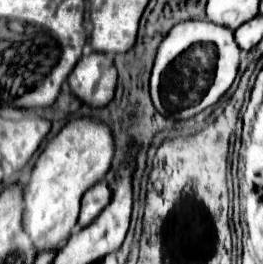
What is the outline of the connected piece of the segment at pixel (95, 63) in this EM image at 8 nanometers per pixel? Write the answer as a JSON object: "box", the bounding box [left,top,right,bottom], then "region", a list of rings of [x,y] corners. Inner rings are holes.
{"box":[68,51,116,107],"region":[[[92,51],[90,55],[84,55],[74,71],[68,77],[70,91],[82,99],[88,105],[102,107],[106,105],[116,87],[116,67],[112,55],[102,55],[98,51]]]}

